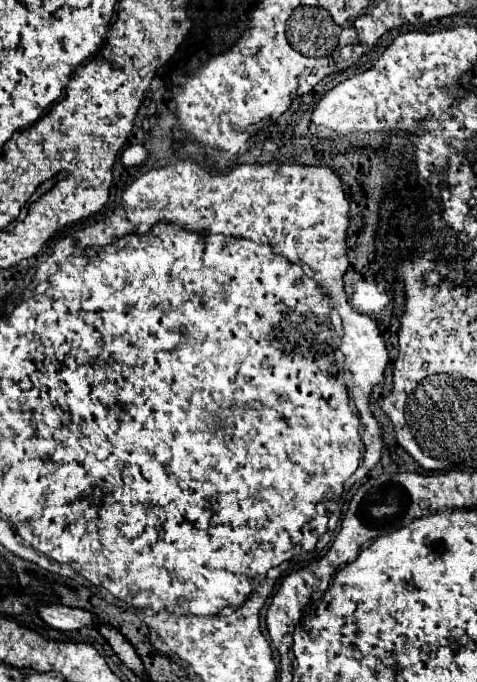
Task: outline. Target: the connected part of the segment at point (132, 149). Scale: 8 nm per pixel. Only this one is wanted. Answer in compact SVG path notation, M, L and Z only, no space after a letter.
M128 145L124 147L120 161L124 167L134 167L134 165L142 165L148 159L148 151L142 145Z

